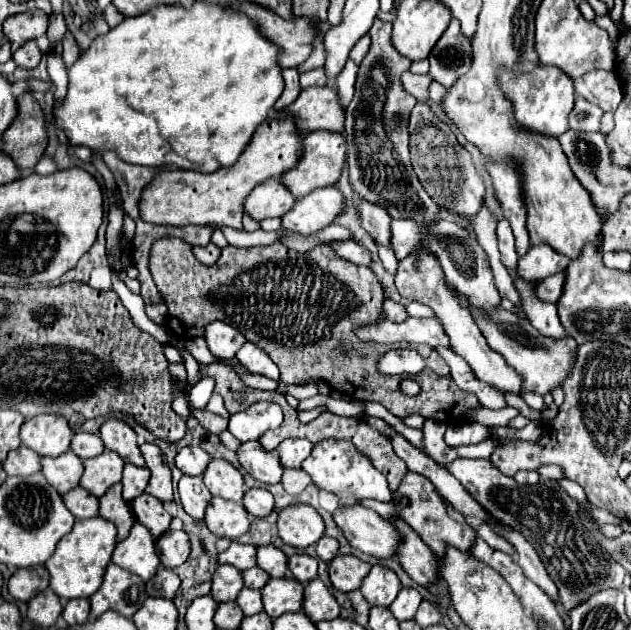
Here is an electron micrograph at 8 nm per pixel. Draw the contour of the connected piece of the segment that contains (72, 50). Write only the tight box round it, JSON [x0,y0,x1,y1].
[62,31,80,67]

